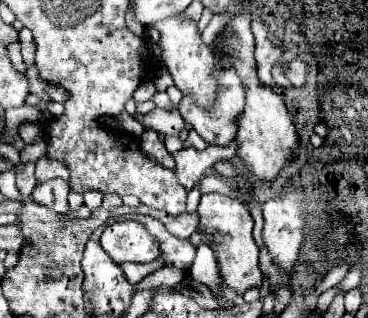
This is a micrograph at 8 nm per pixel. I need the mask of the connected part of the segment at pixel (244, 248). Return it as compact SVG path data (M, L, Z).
M208 194L208 196L202 196L200 200L198 218L200 218L198 232L204 236L210 236L210 246L214 246L214 252L218 258L218 270L222 274L224 284L236 294L244 294L250 288L260 288L264 280L262 270L258 268L260 248L256 246L252 238L254 220L248 208L236 198L228 198L222 194Z

